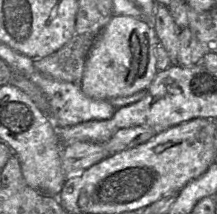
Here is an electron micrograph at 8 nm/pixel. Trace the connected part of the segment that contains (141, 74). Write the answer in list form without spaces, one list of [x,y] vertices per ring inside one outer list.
[[[114,16],[95,39],[86,59],[82,91],[94,99],[109,100],[131,96],[146,90],[154,80],[158,37],[146,20],[130,16]]]

